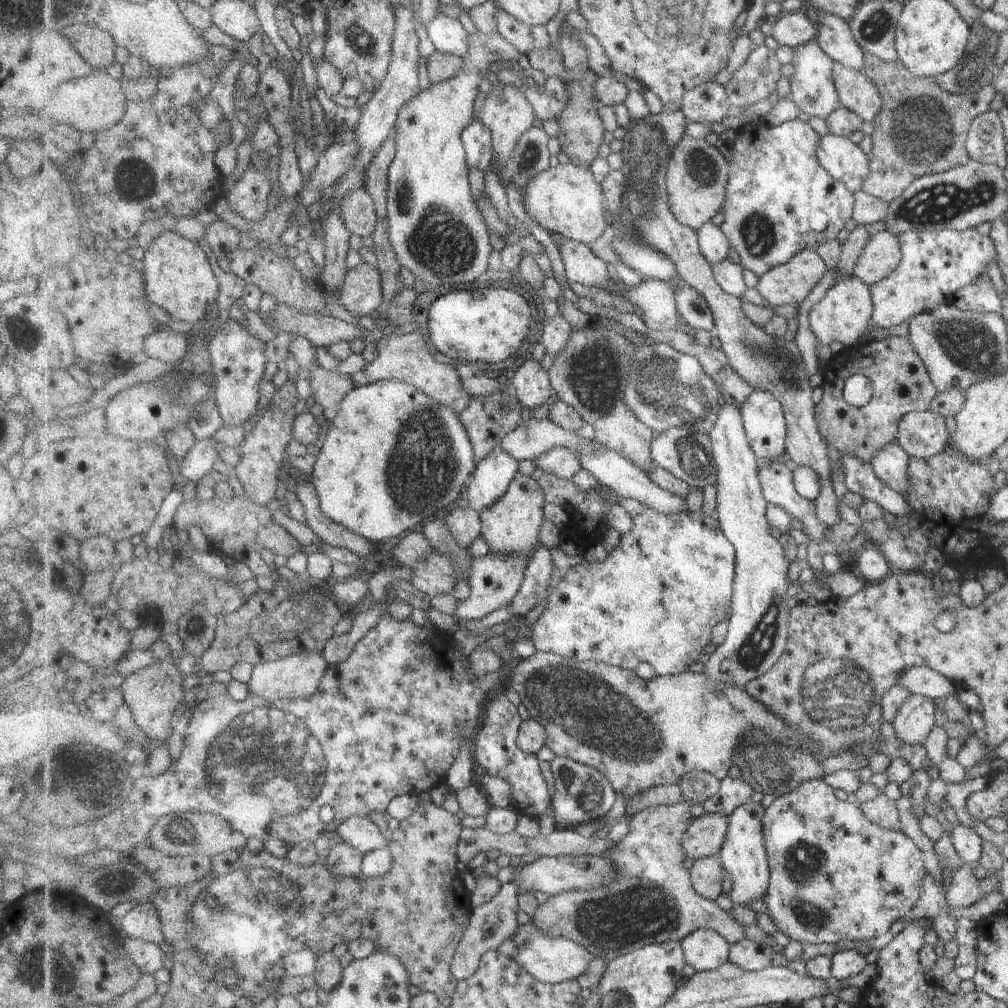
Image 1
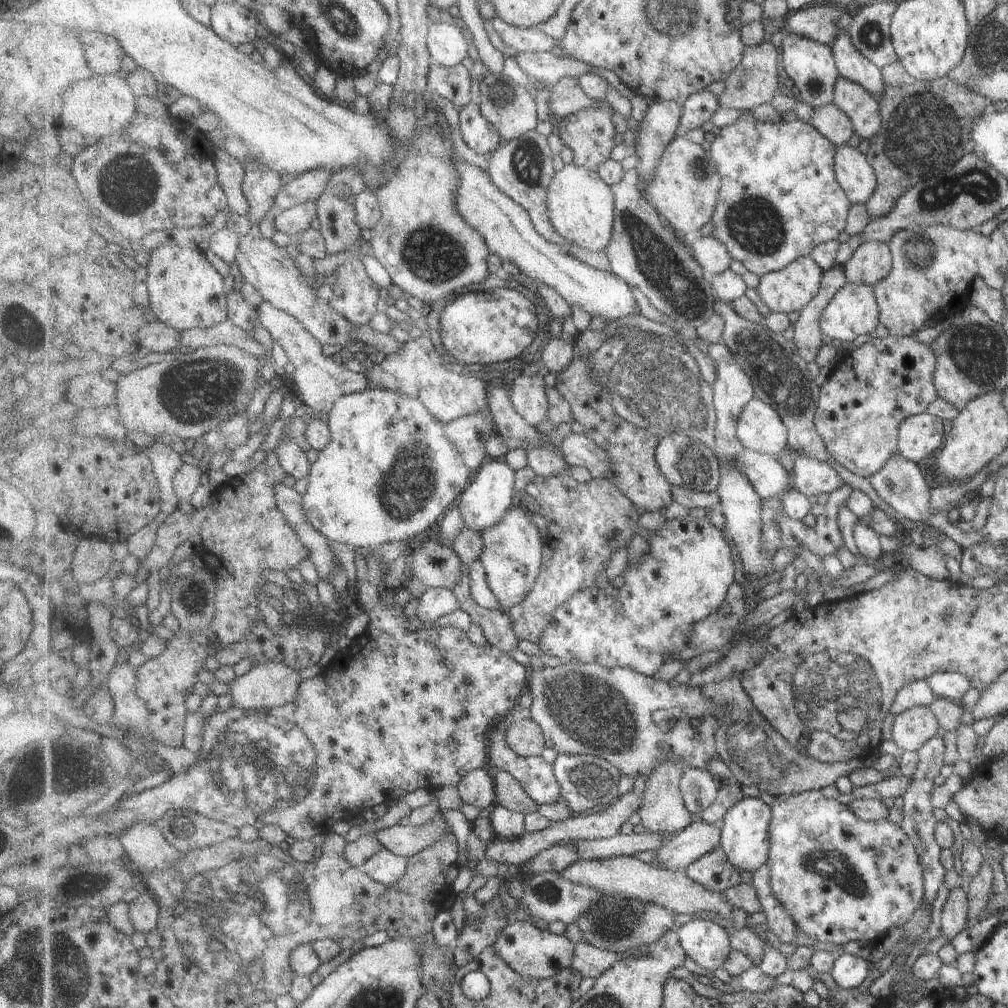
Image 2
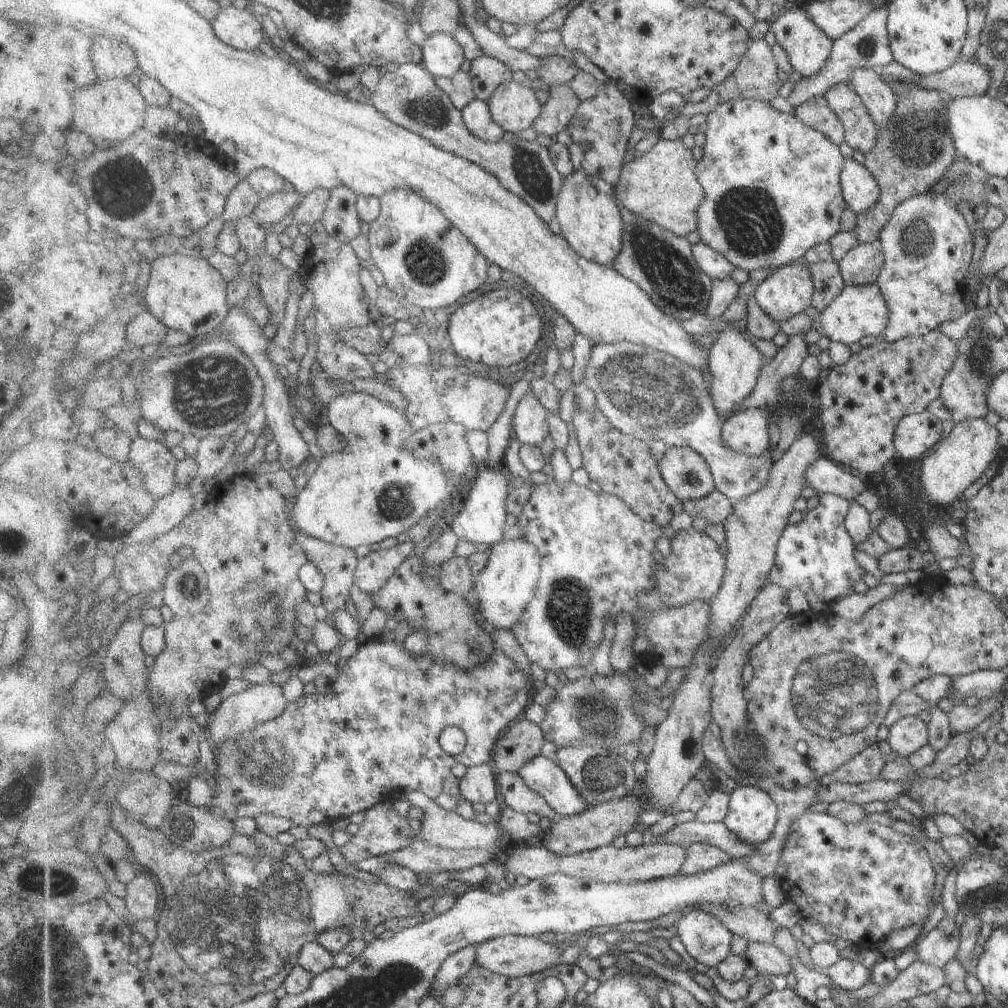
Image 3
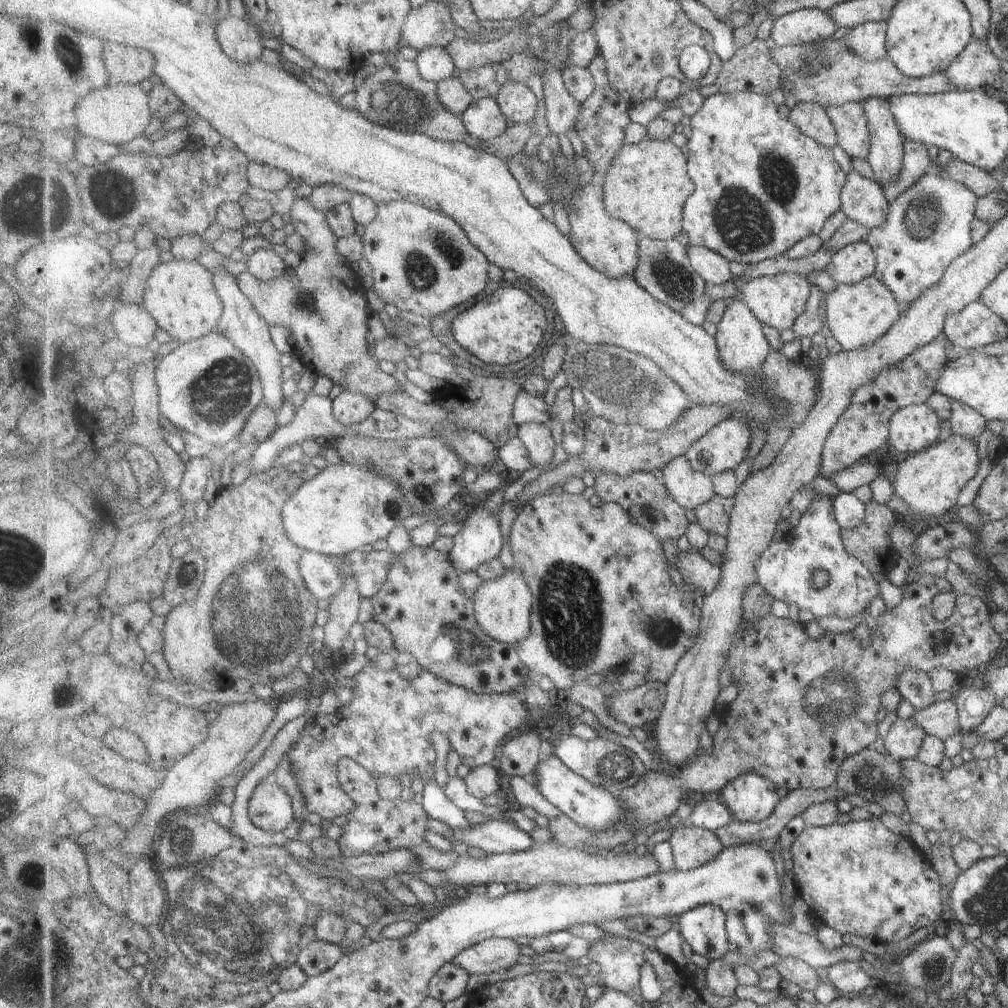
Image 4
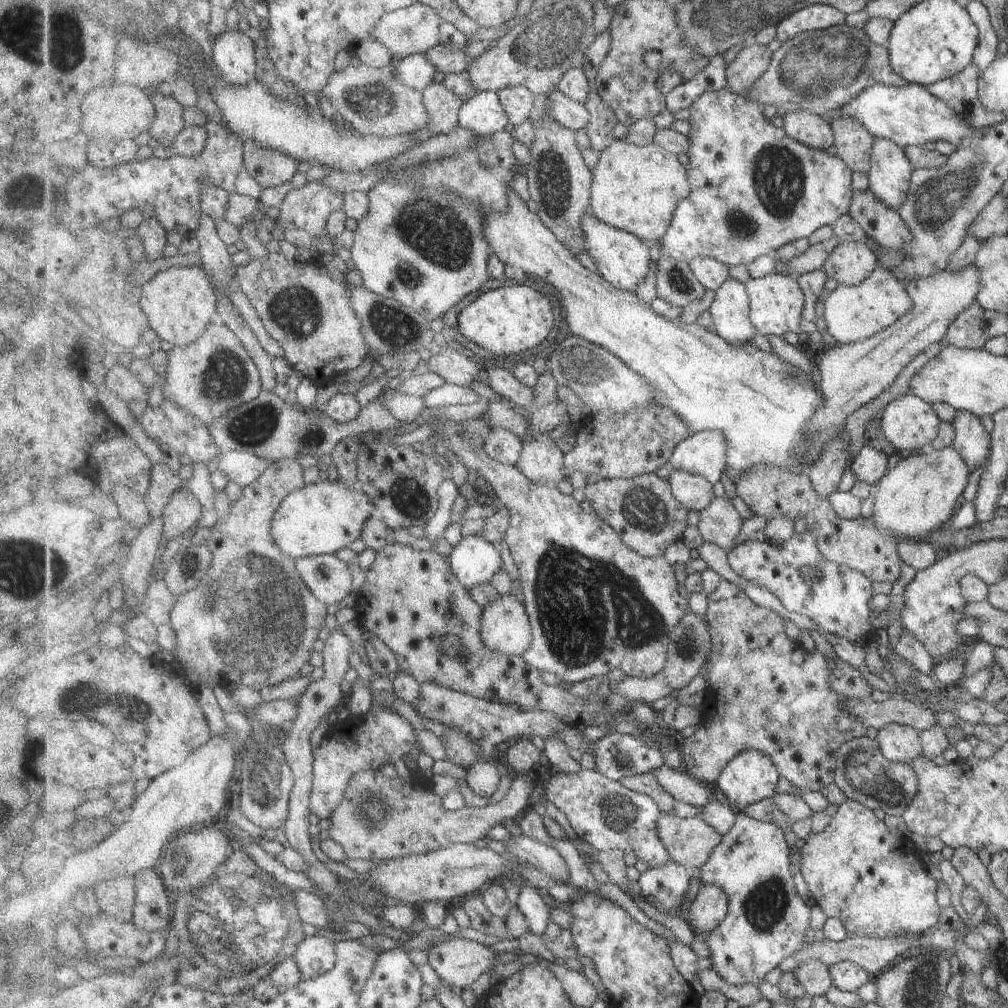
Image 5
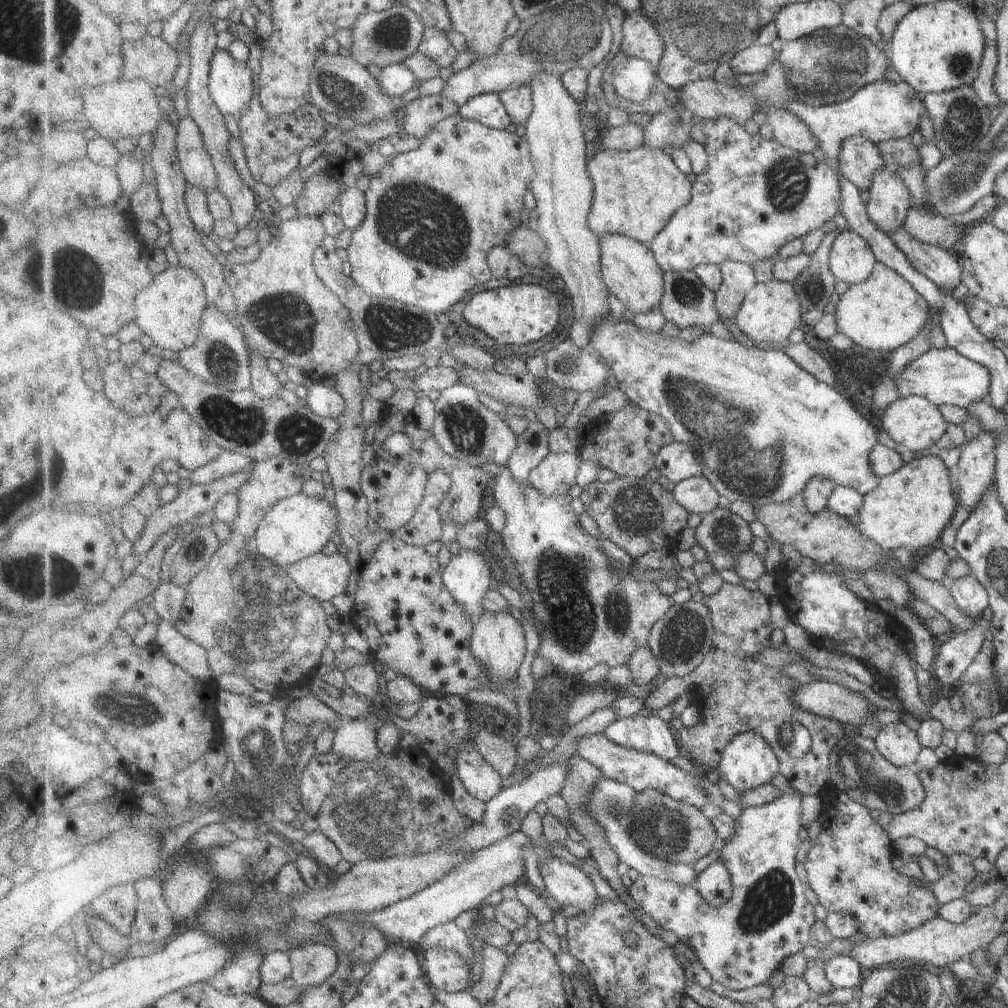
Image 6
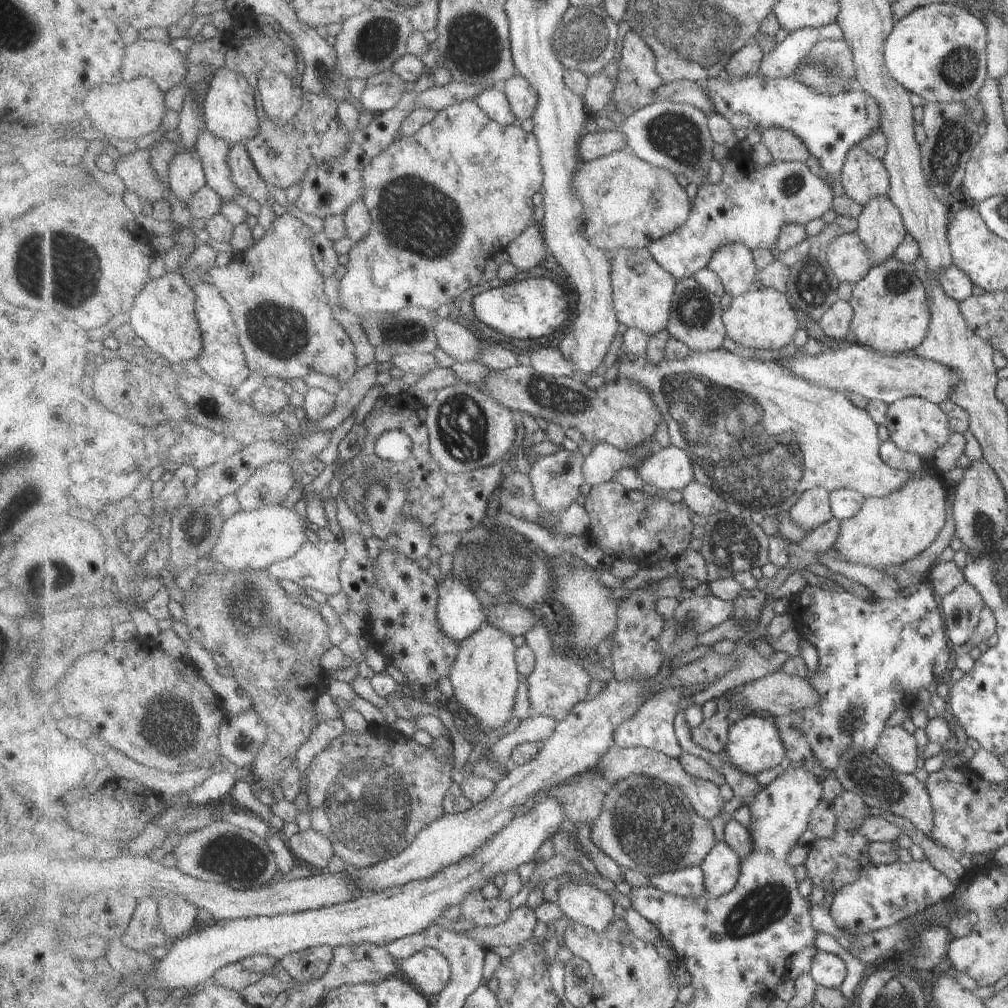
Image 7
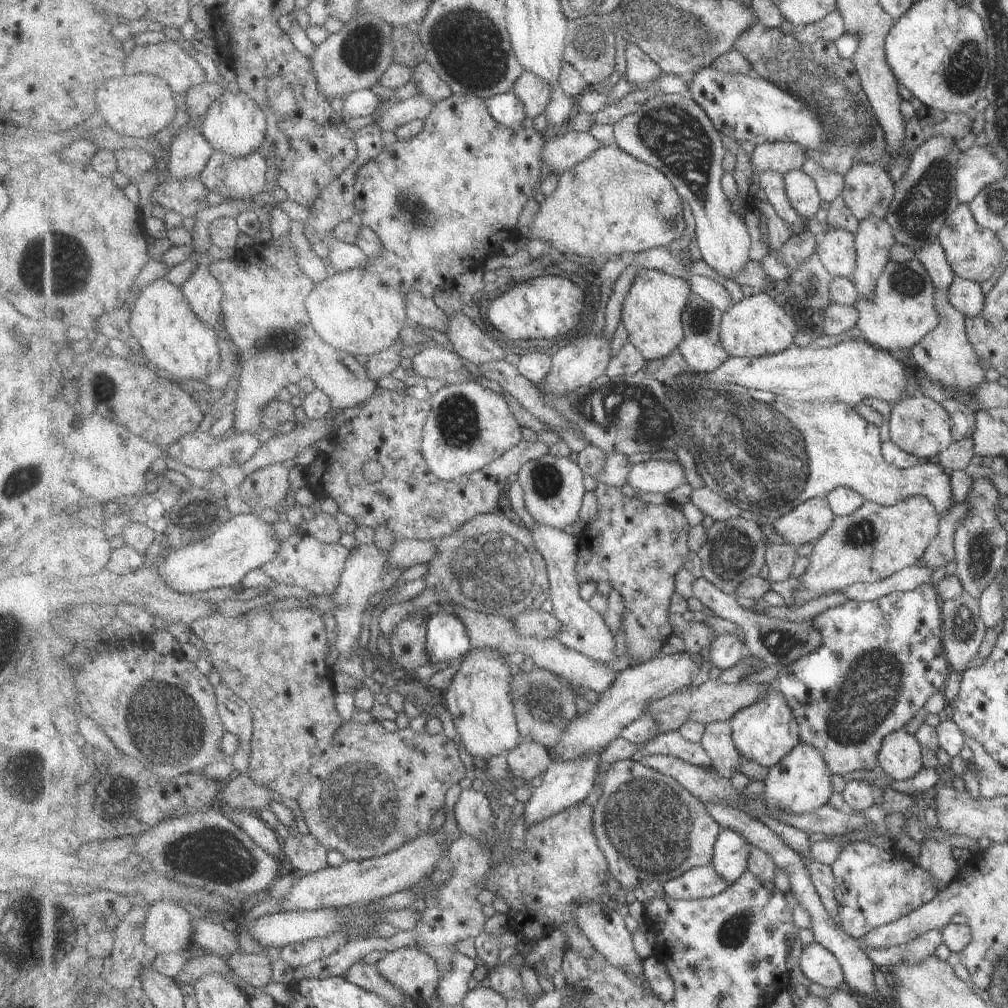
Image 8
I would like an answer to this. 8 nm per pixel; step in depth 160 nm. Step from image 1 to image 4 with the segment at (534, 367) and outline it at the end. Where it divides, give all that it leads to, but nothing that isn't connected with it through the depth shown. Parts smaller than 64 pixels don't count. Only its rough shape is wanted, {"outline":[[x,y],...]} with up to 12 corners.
{"outline":[[523,423],[518,436],[543,471],[556,446],[549,426]]}

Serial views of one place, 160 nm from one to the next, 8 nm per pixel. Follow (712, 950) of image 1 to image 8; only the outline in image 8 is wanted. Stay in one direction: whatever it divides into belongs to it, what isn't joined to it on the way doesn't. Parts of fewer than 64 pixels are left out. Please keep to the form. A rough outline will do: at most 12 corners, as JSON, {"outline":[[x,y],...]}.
{"outline":[[725,828],[712,866],[735,883],[749,872],[751,843]]}

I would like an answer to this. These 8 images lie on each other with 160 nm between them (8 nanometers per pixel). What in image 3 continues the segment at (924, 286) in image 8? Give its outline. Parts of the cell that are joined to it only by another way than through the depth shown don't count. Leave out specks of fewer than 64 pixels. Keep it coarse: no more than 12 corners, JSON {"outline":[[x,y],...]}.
{"outline":[[845,285],[820,314],[831,342],[849,346],[888,324],[879,287]]}

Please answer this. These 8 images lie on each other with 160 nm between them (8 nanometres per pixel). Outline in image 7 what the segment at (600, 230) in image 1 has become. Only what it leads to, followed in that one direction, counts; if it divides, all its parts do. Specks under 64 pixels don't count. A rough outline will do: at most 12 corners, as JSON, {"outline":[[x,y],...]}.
{"outline":[[648,248],[613,252],[613,308],[627,328],[669,330],[677,278]]}

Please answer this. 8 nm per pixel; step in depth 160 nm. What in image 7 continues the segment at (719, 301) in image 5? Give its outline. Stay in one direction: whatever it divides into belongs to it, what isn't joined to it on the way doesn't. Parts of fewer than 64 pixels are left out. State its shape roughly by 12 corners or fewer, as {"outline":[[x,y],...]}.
{"outline":[[743,242],[717,248],[708,268],[733,298],[758,280]]}

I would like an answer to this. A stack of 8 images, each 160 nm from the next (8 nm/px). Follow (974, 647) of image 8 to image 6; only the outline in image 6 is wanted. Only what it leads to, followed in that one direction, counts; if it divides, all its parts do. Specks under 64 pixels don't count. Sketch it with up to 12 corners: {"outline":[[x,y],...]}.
{"outline":[[973,575],[947,586],[966,615],[977,617],[988,606],[985,589]]}

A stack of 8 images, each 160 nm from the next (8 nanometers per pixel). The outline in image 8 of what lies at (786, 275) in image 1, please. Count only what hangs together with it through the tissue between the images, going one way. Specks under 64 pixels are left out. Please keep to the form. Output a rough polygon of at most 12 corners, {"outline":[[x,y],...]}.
{"outline":[[772,292],[724,314],[730,357],[772,356],[793,345],[797,322]]}

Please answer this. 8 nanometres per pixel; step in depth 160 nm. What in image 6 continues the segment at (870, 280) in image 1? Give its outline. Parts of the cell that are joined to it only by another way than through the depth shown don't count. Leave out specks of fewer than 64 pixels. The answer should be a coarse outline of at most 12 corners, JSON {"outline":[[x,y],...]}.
{"outline":[[851,230],[834,238],[830,269],[837,281],[860,283],[877,258]]}

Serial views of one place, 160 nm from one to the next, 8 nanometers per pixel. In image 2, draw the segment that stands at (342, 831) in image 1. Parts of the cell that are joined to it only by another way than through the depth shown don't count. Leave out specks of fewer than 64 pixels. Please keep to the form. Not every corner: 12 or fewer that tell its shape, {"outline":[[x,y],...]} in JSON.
{"outline":[[439,814],[422,827],[394,825],[366,835],[409,858],[444,837]]}

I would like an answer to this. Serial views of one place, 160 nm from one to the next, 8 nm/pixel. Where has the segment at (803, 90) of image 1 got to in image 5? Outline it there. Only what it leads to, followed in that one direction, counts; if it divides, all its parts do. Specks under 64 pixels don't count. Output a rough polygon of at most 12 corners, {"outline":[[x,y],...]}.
{"outline":[[813,5],[778,24],[781,44],[804,32],[844,24],[844,14],[831,5]]}

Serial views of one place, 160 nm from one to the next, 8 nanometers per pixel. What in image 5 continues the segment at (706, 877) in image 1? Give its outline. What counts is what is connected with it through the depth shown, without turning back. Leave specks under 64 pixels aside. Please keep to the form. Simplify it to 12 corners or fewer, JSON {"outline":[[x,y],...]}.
{"outline":[[699,815],[660,816],[670,858],[690,870],[724,840]]}

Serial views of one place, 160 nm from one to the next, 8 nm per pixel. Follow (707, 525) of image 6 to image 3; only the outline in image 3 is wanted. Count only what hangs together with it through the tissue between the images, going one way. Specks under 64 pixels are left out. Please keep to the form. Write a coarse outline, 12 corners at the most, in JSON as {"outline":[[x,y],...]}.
{"outline":[[715,489],[713,494],[686,500],[684,510],[709,523],[724,523],[733,501]]}

